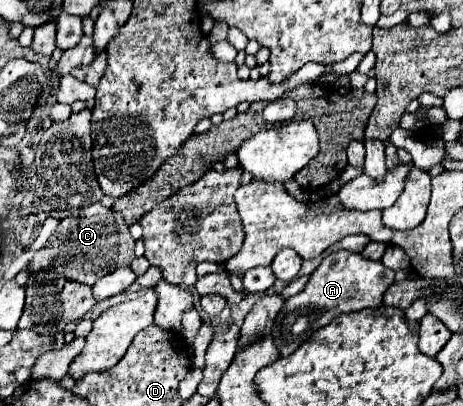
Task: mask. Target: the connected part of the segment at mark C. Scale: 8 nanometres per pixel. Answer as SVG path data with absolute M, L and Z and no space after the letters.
M101 203L89 205L81 209L77 217L65 217L57 231L51 235L47 245L39 249L31 261L29 277L37 275L39 271L47 269L59 269L63 277L71 281L79 281L85 285L95 285L103 275L123 267L131 265L135 259L135 239L129 233L129 225L125 223L121 213L113 213L113 209L103 207Z

